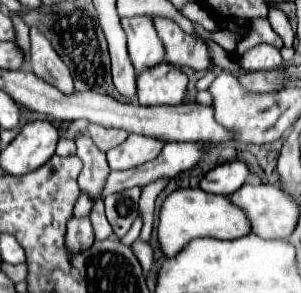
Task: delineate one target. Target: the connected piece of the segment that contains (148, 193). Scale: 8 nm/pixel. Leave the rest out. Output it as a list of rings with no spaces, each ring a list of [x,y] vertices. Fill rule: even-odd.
[[[157,179],[157,181],[149,183],[147,187],[143,187],[141,201],[139,201],[139,207],[143,213],[143,231],[141,231],[139,239],[145,243],[151,239],[151,233],[153,233],[153,203],[167,183],[169,183],[169,179]]]

